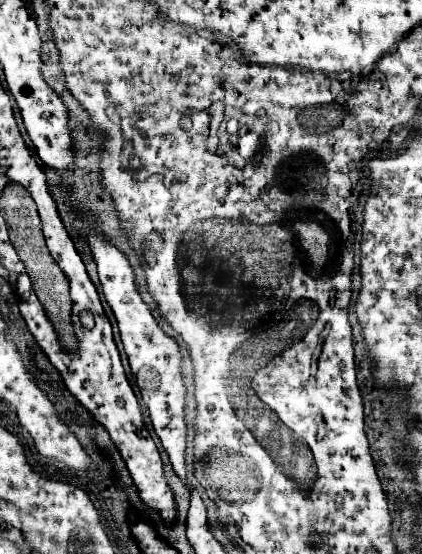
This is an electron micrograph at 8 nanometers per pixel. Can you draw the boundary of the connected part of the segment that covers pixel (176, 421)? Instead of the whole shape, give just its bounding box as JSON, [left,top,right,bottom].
[89,229,187,481]

